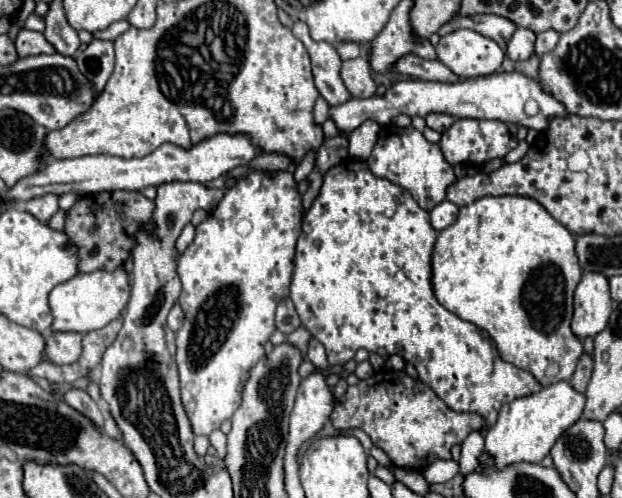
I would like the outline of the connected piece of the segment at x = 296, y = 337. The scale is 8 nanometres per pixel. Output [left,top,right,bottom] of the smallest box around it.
[288,326,310,354]

